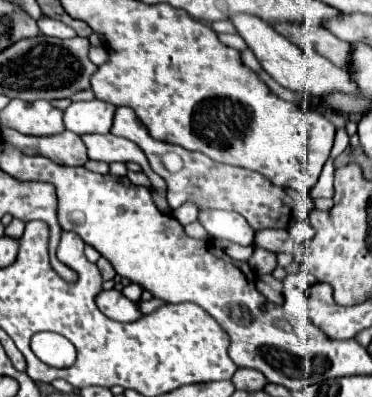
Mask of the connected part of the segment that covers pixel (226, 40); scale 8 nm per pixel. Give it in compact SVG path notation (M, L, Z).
M222 33L222 35L218 35L218 39L220 39L224 45L234 47L234 49L238 49L238 51L244 51L244 49L246 49L246 43L244 43L244 41L242 41L242 37L238 37L238 35Z

